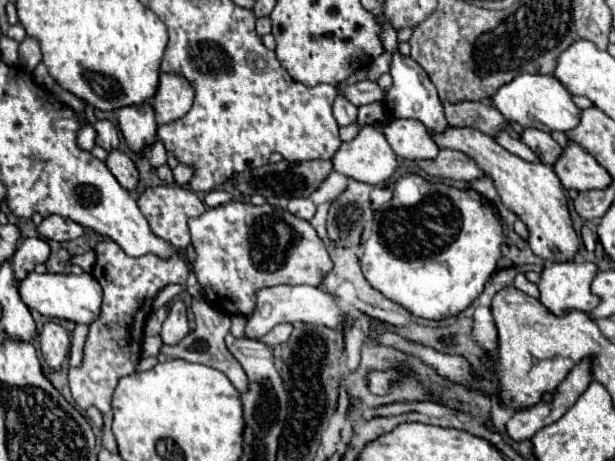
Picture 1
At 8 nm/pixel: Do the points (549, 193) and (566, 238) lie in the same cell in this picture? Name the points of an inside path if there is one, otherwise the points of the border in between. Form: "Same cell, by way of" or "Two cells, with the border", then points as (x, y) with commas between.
Same cell, by way of (556, 216)

